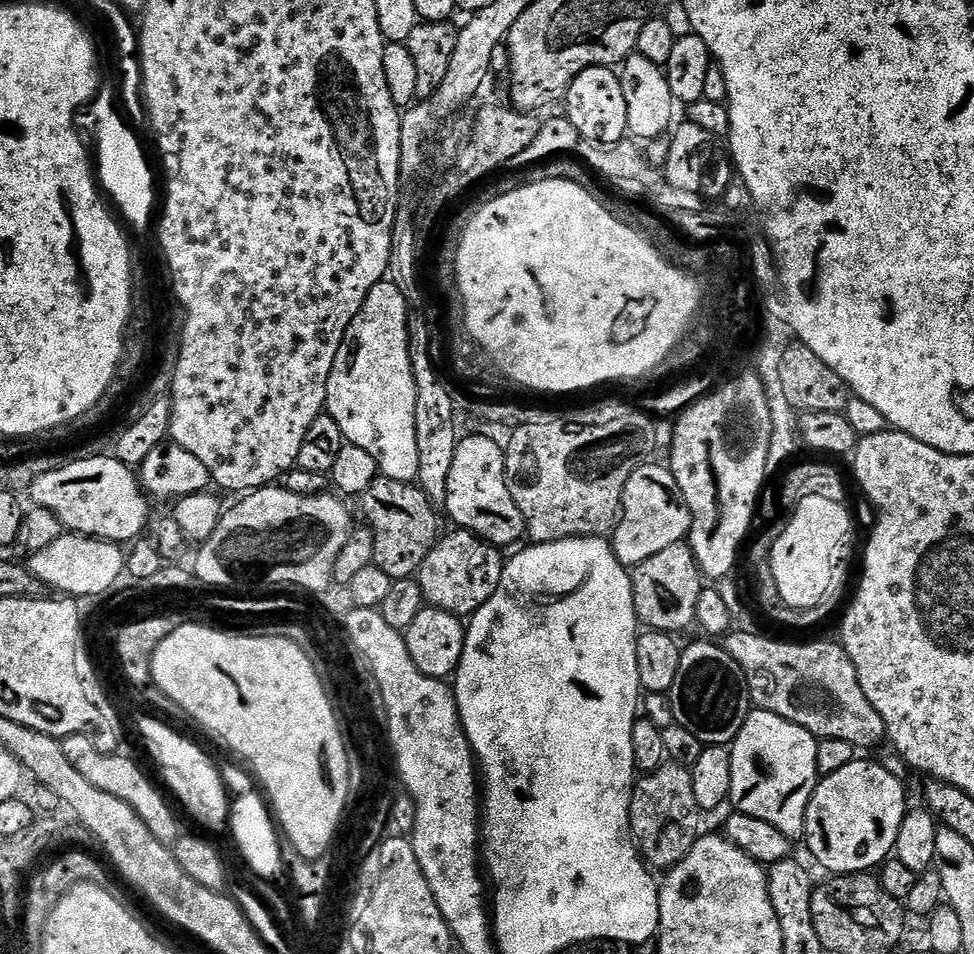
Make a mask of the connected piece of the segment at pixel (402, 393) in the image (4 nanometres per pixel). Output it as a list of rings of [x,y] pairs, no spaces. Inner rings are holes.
[[[387,278],[379,280],[366,294],[366,298],[362,302],[362,310],[358,310],[354,322],[350,322],[350,326],[342,338],[342,346],[338,346],[338,358],[334,358],[334,370],[330,370],[328,389],[326,390],[326,415],[338,424],[338,430],[341,431],[343,439],[349,444],[359,446],[361,450],[366,450],[366,454],[370,454],[370,458],[374,458],[379,475],[407,484],[413,483],[419,474],[418,443],[414,422],[416,386],[411,368],[410,350],[408,349],[407,318],[409,313],[410,309],[402,290],[398,290],[398,286],[394,286]]]

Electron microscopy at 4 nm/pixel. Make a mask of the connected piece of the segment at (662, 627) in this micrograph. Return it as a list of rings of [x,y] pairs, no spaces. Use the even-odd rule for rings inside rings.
[[[680,541],[671,546],[666,546],[661,553],[654,554],[653,558],[648,558],[646,562],[636,565],[631,573],[631,578],[636,617],[641,625],[644,625],[651,631],[678,634],[680,630],[684,630],[689,625],[692,626],[695,623],[698,595],[704,587],[704,580],[696,565],[696,557],[689,543]]]

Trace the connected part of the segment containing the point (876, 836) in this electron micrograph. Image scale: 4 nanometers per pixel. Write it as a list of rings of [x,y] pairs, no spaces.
[[[858,758],[850,766],[842,766],[835,774],[823,777],[817,783],[806,810],[803,839],[808,840],[812,856],[828,874],[868,874],[879,869],[893,855],[898,838],[898,826],[906,811],[905,781],[895,777],[883,763]]]

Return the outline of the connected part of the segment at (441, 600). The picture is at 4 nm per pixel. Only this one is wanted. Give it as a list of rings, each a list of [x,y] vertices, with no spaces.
[[[452,530],[448,537],[437,539],[436,545],[430,550],[430,554],[422,562],[418,579],[422,586],[422,594],[425,601],[433,608],[441,608],[452,612],[458,617],[471,617],[479,608],[498,590],[498,582],[504,573],[505,557],[500,557],[501,549],[493,546],[486,540],[475,536],[473,532]]]

